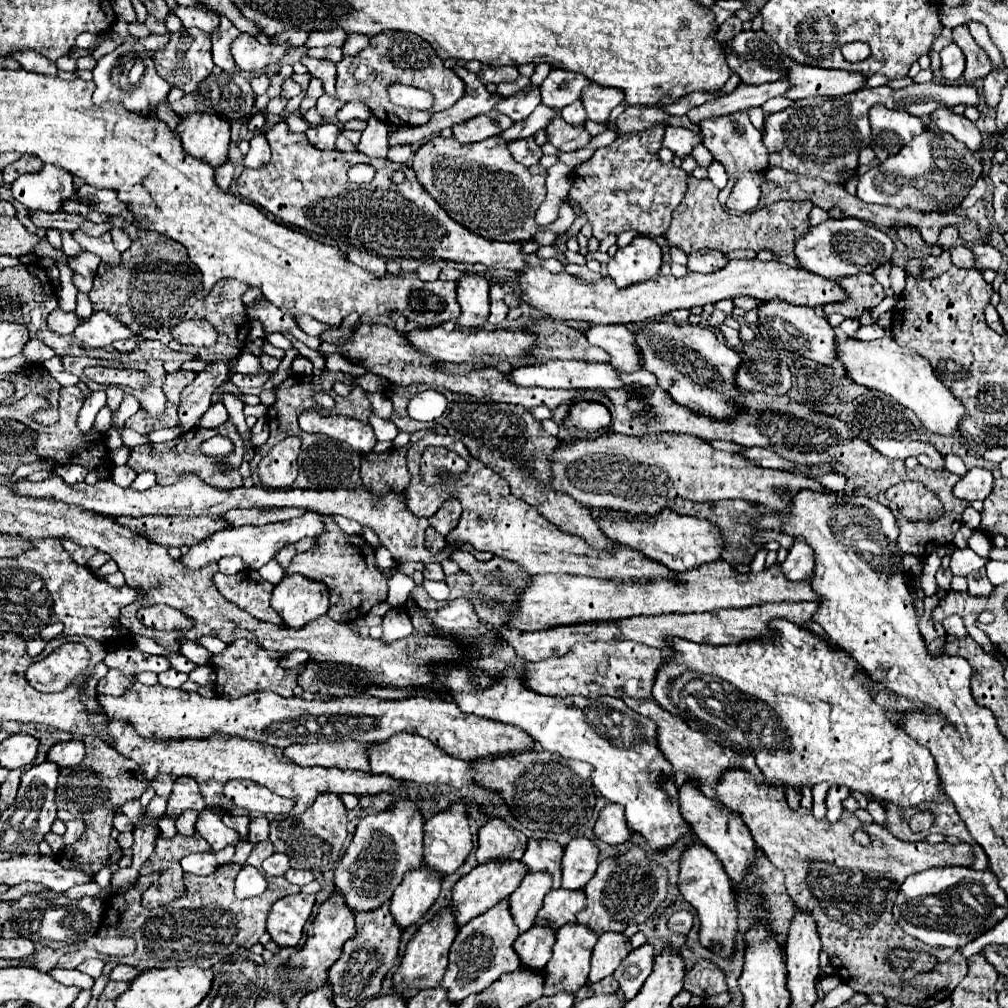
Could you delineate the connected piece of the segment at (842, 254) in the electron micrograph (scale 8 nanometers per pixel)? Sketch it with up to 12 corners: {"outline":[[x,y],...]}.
{"outline":[[857,218],[797,238],[801,268],[823,278],[875,272],[895,242]]}

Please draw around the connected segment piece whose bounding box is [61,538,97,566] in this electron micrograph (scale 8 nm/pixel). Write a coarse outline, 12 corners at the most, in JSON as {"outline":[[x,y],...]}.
{"outline":[[61,538],[63,548],[73,556],[75,562],[85,566],[95,548],[77,546],[69,538]]}

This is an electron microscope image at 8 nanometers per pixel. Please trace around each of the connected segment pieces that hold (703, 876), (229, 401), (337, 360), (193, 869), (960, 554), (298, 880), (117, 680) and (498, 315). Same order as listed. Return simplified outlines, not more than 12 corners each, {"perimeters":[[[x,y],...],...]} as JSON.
{"perimeters":[[[699,840],[679,858],[679,892],[699,940],[733,952],[733,884]],[[213,393],[211,400],[221,400],[235,422],[243,440],[251,430],[245,424],[243,402],[235,394]],[[325,354],[325,369],[356,376],[367,373],[339,354]],[[213,852],[189,854],[183,872],[209,876],[217,868]],[[971,548],[951,554],[949,570],[955,576],[969,576],[985,566]],[[293,870],[285,872],[291,884],[303,886],[315,880],[309,870]],[[109,669],[99,680],[97,692],[121,696],[135,676]],[[503,300],[491,302],[489,322],[493,326],[505,320],[509,308]]]}

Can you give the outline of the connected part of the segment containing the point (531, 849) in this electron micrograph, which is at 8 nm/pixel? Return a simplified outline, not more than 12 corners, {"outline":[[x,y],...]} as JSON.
{"outline":[[529,840],[523,862],[529,872],[553,874],[561,886],[563,848],[555,840]]}

